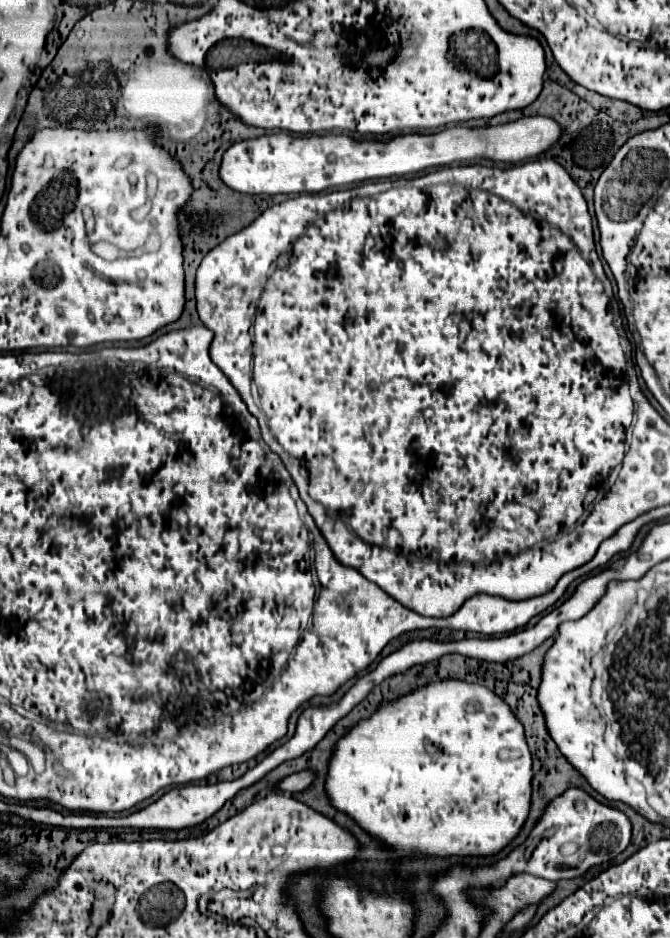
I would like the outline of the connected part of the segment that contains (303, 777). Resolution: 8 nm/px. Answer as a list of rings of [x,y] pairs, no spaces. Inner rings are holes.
[[[297,772],[297,774],[291,774],[291,776],[283,778],[281,782],[277,782],[277,792],[283,792],[283,794],[301,792],[301,790],[305,790],[311,782],[313,782],[313,774],[311,774],[311,772]]]

